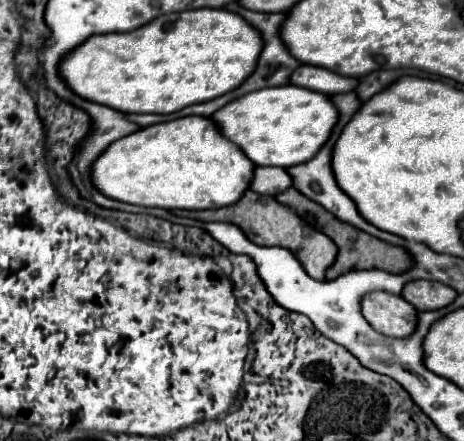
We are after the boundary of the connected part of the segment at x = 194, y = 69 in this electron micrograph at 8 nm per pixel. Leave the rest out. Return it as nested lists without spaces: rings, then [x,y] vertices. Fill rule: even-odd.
[[[188,10],[158,16],[128,34],[92,36],[92,40],[86,40],[82,48],[76,48],[76,52],[68,56],[60,72],[64,72],[64,78],[70,82],[68,86],[78,96],[118,108],[124,114],[172,114],[180,108],[208,102],[236,90],[256,70],[260,48],[264,48],[260,32],[256,32],[252,24],[244,22],[242,16],[228,10]]]

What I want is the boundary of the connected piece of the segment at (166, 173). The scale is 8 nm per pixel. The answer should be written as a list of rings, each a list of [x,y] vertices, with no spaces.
[[[186,116],[164,124],[140,128],[132,136],[126,136],[124,140],[110,144],[108,152],[104,152],[96,160],[92,170],[92,180],[104,196],[128,204],[166,208],[166,210],[176,210],[176,208],[214,210],[236,204],[244,196],[244,192],[250,188],[254,168],[256,166],[250,162],[250,158],[234,142],[222,136],[218,124],[212,118]]]

